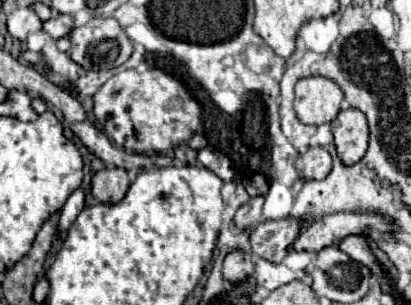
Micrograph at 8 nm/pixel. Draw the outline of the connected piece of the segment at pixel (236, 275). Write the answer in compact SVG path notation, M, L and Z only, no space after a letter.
M232 251L224 259L222 273L224 279L228 279L232 285L238 285L254 273L254 263L250 261L250 255L246 251Z

